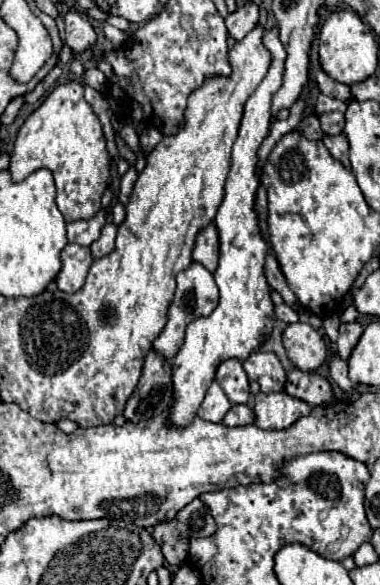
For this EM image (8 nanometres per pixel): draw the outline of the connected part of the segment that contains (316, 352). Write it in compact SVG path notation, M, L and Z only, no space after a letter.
M289 324L283 332L283 346L289 360L303 372L315 372L327 358L323 336L309 324Z

